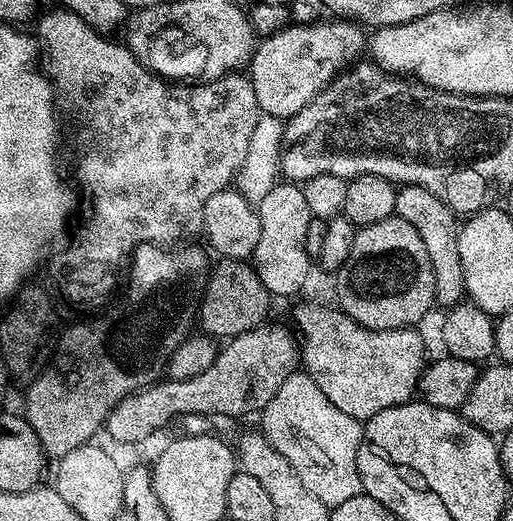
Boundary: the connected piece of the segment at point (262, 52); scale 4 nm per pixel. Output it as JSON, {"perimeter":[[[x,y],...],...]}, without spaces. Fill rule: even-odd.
{"perimeter":[[[341,18],[332,22],[334,24],[318,22],[312,26],[287,26],[264,37],[254,47],[251,79],[257,107],[262,113],[280,118],[299,114],[299,110],[311,103],[334,76],[358,59],[357,51],[363,48],[362,29],[356,23]]]}

